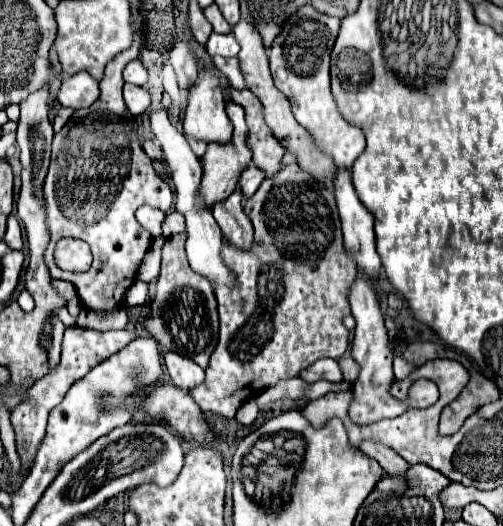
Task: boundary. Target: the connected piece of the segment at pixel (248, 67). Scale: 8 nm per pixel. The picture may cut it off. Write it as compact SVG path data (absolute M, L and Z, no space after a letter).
M240 20L234 28L232 28L238 44L240 44L240 52L238 52L238 58L240 58L240 68L242 68L242 74L246 78L246 84L248 84L248 90L264 104L264 118L266 118L266 124L272 128L272 132L276 134L276 138L282 142L282 146L290 152L296 154L298 158L298 164L310 172L312 176L320 176L328 182L332 182L334 178L334 172L336 172L336 166L332 162L332 158L328 154L322 154L322 150L318 150L318 146L314 146L314 138L310 138L308 130L304 126L300 126L290 110L290 100L274 86L272 82L272 74L270 74L270 68L268 68L268 54L266 54L266 48L262 46L262 38L258 38L258 30L254 30L254 26L250 26L250 22L246 20Z

